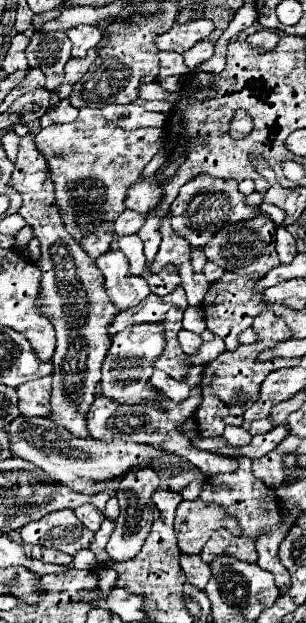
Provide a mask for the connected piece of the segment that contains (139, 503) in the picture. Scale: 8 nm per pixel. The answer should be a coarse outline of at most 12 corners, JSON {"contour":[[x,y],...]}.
{"contour":[[153,468],[119,478],[121,514],[107,542],[113,562],[141,550],[159,490]]}

